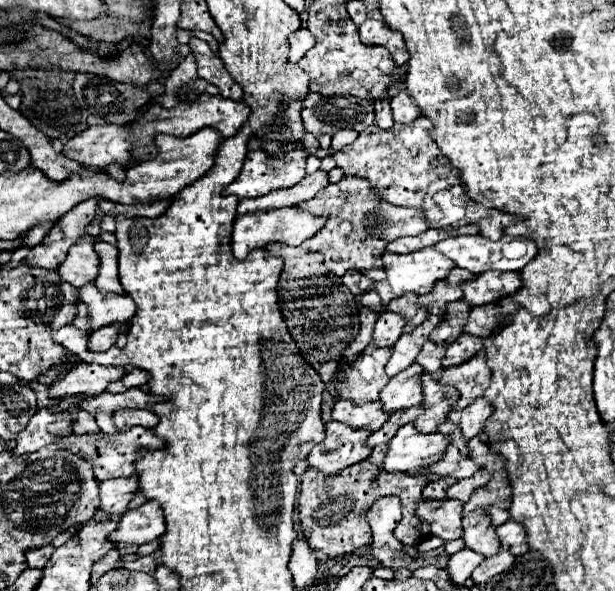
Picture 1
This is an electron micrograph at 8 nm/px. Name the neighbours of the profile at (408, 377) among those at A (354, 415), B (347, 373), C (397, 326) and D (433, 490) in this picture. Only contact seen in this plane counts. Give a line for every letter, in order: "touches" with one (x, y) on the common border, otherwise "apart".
A: touches (383, 407)
B: touches (383, 388)
C: apart
D: apart

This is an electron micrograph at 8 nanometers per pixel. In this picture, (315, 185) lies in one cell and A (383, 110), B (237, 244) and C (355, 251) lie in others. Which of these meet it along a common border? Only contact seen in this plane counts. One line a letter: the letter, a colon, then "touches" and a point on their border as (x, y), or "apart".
A: apart
B: touches (267, 208)
C: touches (313, 196)

